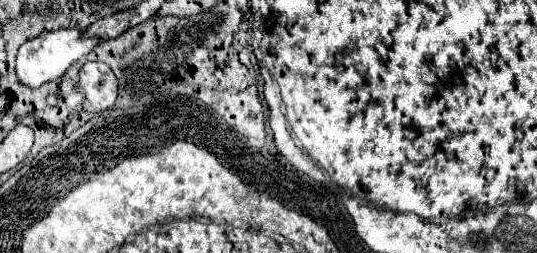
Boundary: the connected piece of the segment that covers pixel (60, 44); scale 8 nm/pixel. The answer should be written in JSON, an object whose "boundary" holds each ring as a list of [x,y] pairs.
{"boundary":[[[60,29],[60,31],[52,31],[52,33],[42,33],[40,37],[26,41],[18,51],[18,59],[16,59],[18,83],[24,87],[30,87],[30,89],[50,83],[50,81],[62,77],[72,63],[80,61],[96,45],[98,45],[98,39],[82,37],[82,31],[78,31],[78,29]]]}

